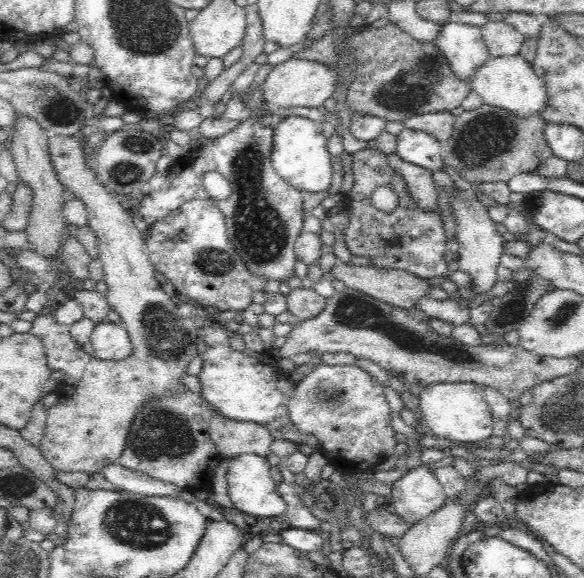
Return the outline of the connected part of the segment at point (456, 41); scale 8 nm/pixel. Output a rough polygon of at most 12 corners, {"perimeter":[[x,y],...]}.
{"perimeter":[[449,21],[434,42],[467,81],[490,59],[480,27]]}

